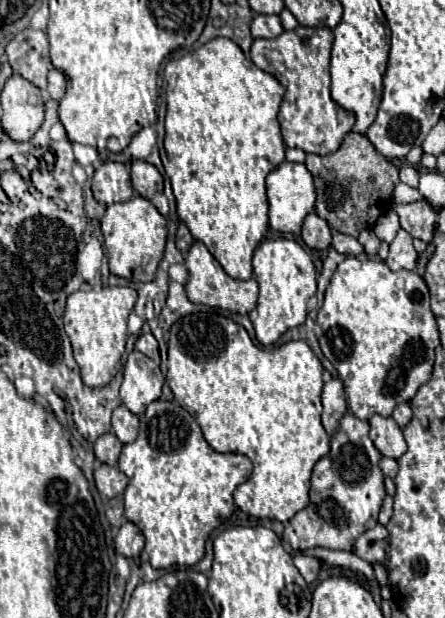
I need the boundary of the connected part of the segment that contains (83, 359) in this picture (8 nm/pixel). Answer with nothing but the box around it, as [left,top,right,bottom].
[64,286,136,388]

